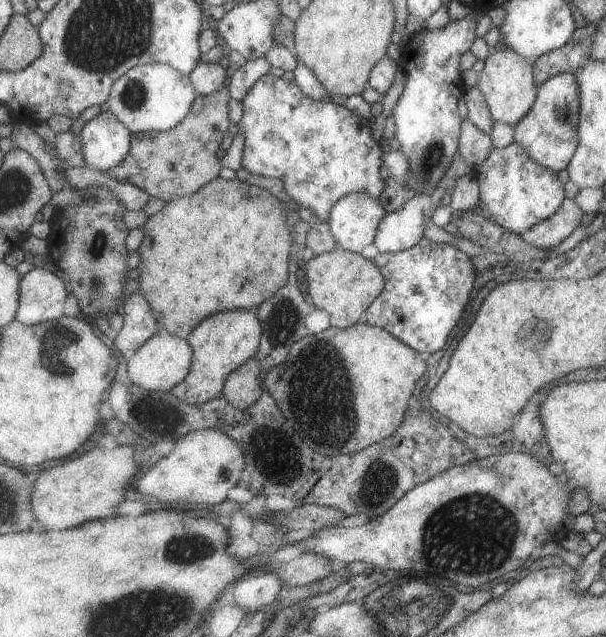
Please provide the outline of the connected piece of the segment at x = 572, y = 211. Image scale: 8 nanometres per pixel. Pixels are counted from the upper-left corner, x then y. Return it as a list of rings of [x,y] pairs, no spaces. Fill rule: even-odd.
[[[564,198],[550,217],[539,221],[518,236],[535,248],[551,248],[576,229],[582,214],[582,210],[573,199]]]

